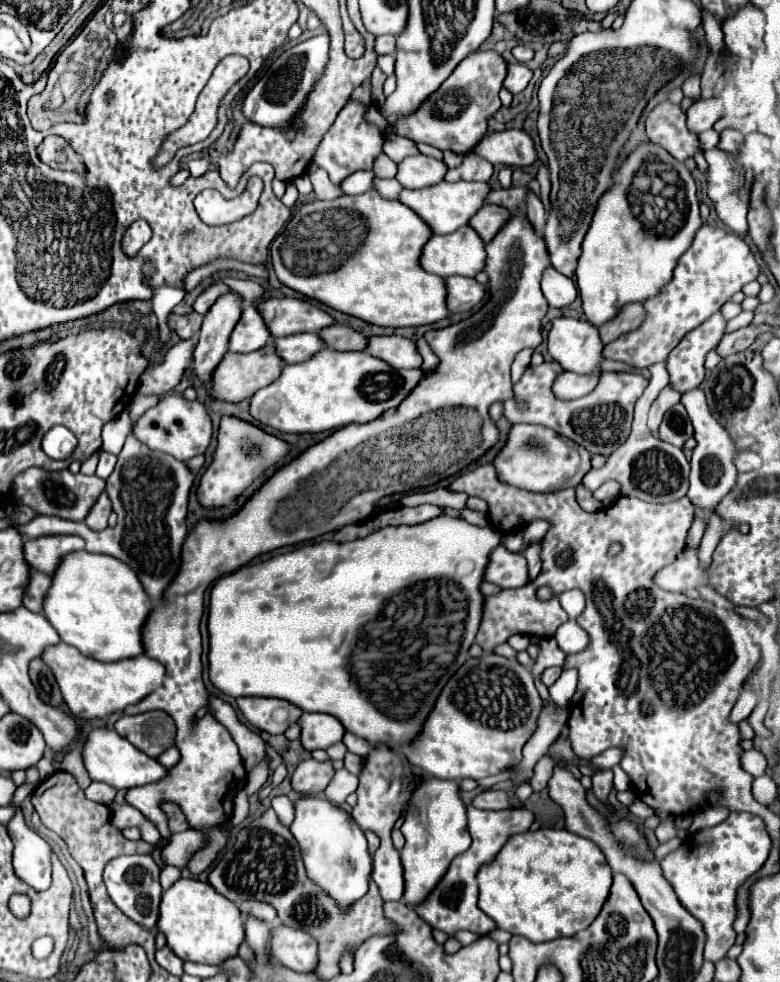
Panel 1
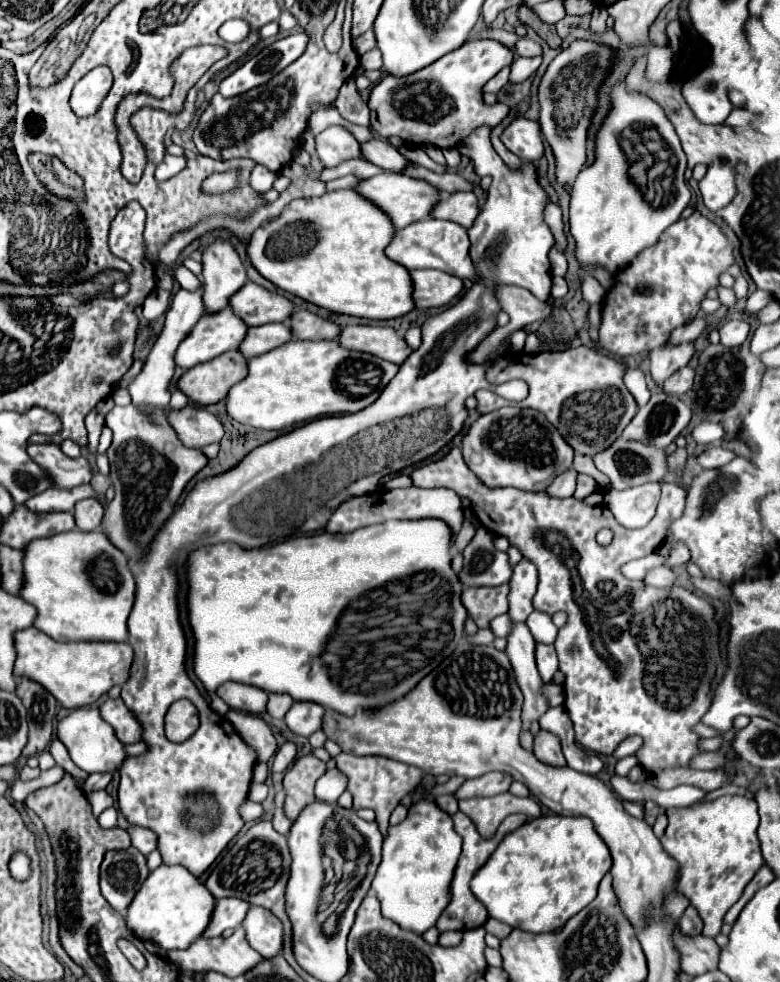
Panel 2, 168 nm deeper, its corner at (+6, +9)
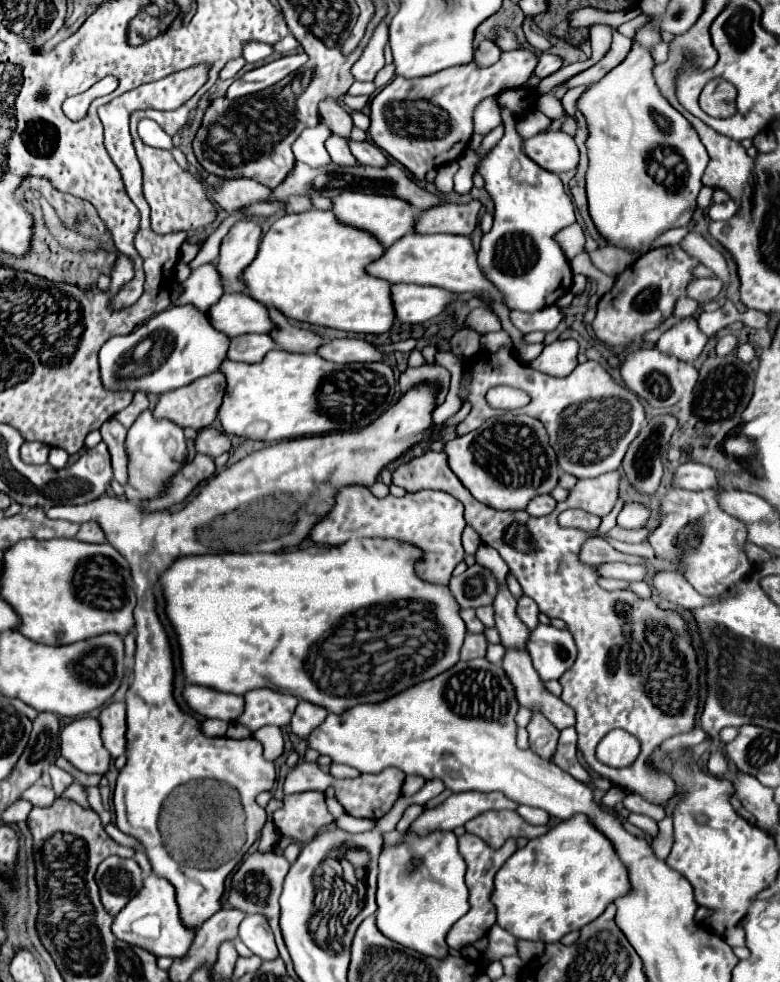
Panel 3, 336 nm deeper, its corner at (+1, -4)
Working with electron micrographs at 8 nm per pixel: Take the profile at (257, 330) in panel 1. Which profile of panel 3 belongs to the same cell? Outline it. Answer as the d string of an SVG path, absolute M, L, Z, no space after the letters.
M178 305L148 319L130 335L112 337L100 349L100 375L110 391L146 391L168 393L184 387L204 375L218 371L226 361L230 337L216 331L206 315L194 307Z

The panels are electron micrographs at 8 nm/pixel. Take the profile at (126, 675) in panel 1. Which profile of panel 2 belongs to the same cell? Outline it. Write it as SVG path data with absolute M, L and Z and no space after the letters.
M35 628L15 634L15 678L29 678L51 692L65 708L83 708L93 704L115 684L129 678L133 648L127 642L55 642Z

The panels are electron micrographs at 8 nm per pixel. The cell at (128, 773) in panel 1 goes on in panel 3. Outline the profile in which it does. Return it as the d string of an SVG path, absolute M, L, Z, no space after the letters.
M80 717L64 725L60 753L76 769L90 775L106 775L112 763L112 755L100 739L100 721L94 717Z

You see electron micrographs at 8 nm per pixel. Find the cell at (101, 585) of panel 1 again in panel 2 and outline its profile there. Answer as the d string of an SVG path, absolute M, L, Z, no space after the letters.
M61 532L49 538L37 538L23 548L23 586L19 596L37 608L35 628L47 634L53 640L69 642L69 640L111 640L125 642L127 640L127 616L133 608L135 598L135 580L127 566L127 556L111 544L105 532Z

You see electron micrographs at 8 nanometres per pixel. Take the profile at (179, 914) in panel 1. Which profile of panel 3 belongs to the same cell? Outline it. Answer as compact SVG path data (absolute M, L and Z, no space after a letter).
M148 875L144 879L142 891L128 901L128 905L116 915L112 923L112 933L136 947L146 949L148 953L156 957L180 957L188 953L188 947L192 945L192 939L196 937L196 931L186 927L180 919L178 903L176 903L176 889L168 879L158 877L158 875Z

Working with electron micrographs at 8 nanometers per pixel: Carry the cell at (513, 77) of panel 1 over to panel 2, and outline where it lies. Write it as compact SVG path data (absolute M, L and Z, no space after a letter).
M503 68L499 74L495 74L495 76L483 86L483 94L485 94L485 92L497 94L501 88L507 86L507 82L509 82L509 68Z

